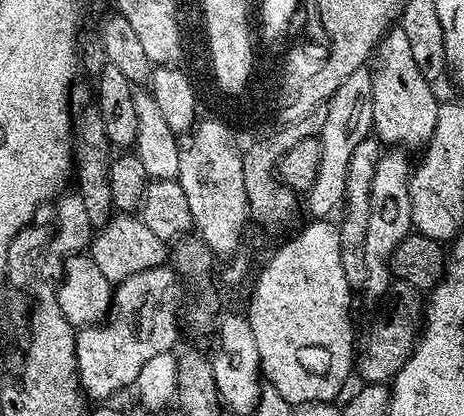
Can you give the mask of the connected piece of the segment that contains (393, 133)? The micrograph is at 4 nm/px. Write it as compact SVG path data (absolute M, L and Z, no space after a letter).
M391 27L378 41L376 56L378 65L372 68L373 135L386 146L421 149L436 130L440 97L416 67L408 34L404 34L402 27Z

